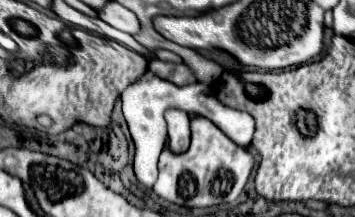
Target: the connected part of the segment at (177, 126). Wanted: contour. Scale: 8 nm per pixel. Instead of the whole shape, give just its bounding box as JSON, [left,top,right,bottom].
[166,109,190,153]

